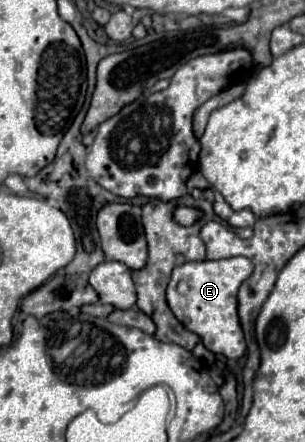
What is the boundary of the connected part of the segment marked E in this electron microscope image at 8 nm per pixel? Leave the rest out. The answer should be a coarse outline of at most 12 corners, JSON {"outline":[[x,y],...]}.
{"outline":[[247,257],[173,269],[167,305],[209,351],[243,357]]}

